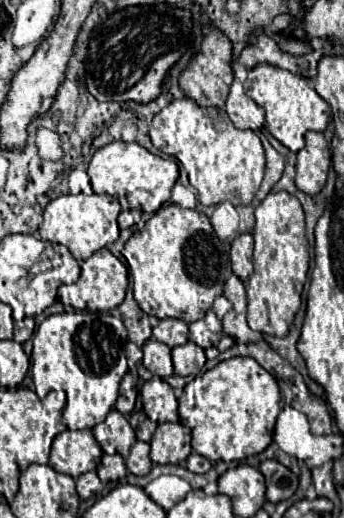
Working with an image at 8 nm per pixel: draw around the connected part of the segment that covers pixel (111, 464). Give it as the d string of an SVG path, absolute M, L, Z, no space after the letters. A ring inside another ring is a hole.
M103 455L101 465L97 467L97 475L103 485L107 483L123 483L127 475L127 467L121 455Z

